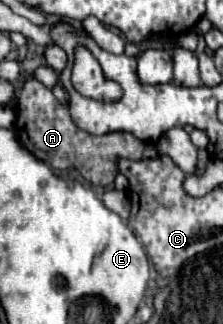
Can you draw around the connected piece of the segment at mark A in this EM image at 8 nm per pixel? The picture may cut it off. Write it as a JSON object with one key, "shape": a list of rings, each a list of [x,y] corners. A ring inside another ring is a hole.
{"shape":[[[28,79],[18,95],[18,115],[16,115],[16,135],[20,143],[40,161],[48,163],[54,169],[74,167],[82,173],[86,181],[92,185],[106,187],[114,181],[118,173],[118,159],[156,159],[160,157],[158,147],[154,143],[138,141],[132,133],[106,133],[106,135],[90,135],[80,131],[68,111],[68,105],[60,103],[48,87],[44,87],[36,79]],[[94,139],[94,149],[92,149]]]}

